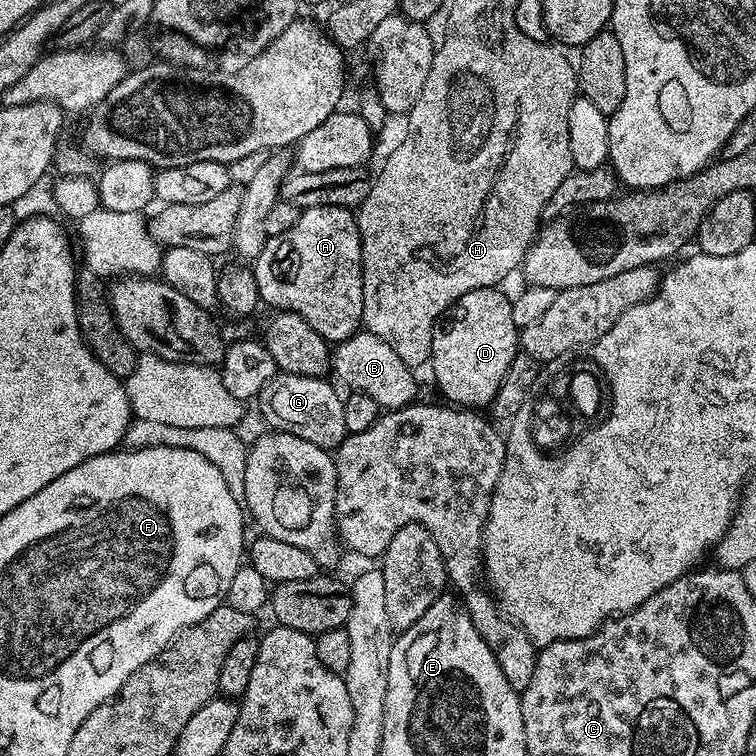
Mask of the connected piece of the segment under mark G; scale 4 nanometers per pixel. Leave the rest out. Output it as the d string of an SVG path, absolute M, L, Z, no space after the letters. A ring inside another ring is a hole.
M280 372L260 391L258 405L261 418L268 423L269 429L306 438L306 442L314 442L314 446L325 450L339 448L345 436L349 435L343 414L344 401L328 382L319 376Z

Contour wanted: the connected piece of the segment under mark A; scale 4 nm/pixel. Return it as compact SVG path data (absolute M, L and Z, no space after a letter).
M318 206L301 211L298 222L286 230L286 234L268 237L262 254L254 262L256 285L260 299L272 310L287 310L301 316L306 323L314 326L318 334L329 342L339 342L361 331L362 314L362 250L360 231L356 217L349 209L338 206Z

